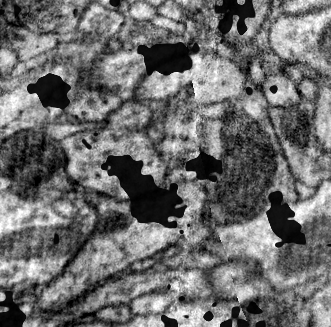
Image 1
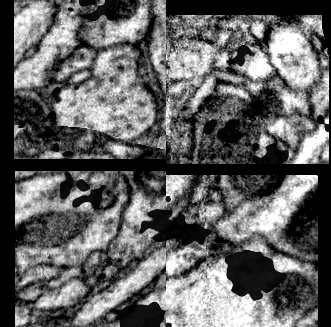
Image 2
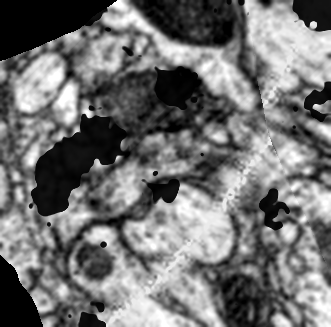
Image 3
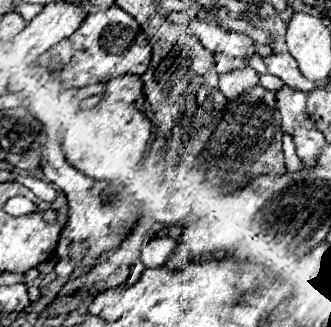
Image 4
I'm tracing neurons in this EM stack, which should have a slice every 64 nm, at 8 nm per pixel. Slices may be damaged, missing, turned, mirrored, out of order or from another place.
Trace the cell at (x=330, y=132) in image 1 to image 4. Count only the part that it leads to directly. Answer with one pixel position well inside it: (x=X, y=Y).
(x=310, y=41)

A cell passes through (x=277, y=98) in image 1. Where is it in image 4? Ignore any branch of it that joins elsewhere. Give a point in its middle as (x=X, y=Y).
(x=282, y=66)

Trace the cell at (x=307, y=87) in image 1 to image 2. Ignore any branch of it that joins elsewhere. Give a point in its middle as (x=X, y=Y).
(x=258, y=30)

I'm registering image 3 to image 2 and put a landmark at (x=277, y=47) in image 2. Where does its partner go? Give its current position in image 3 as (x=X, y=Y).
(x=42, y=93)

